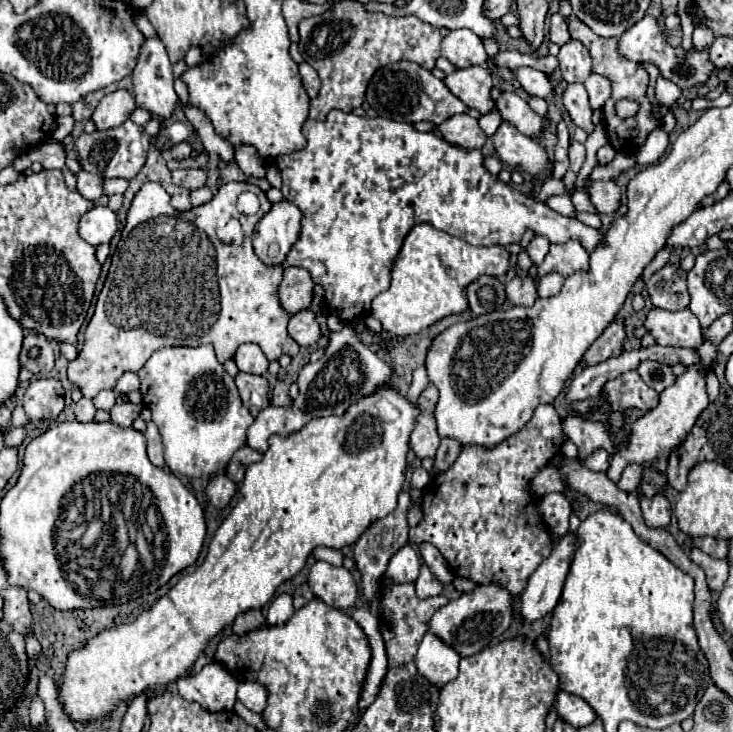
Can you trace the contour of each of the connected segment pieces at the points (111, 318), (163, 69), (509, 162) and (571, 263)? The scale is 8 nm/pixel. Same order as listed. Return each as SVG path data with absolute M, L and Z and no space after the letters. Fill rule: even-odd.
M148 182L142 186L128 210L122 240L112 256L110 272L98 296L94 316L86 328L86 342L78 358L68 366L68 380L82 388L84 398L94 398L100 390L114 388L124 372L138 372L152 352L162 346L212 344L220 364L234 358L238 346L244 342L258 344L268 360L278 360L282 354L298 354L300 346L286 332L290 314L282 310L278 302L278 286L282 282L284 266L266 266L252 248L252 230L270 206L270 200L260 188L248 182L230 182L220 186L210 202L188 212L176 212L170 208L170 196L160 184ZM242 192L254 192L260 198L260 210L256 216L244 216L238 212L236 200ZM234 216L242 222L246 240L240 248L226 248L216 236L214 220L220 220L220 226L224 226Z
M158 36L146 38L140 46L138 64L132 72L136 106L154 112L162 118L170 118L178 96L172 88L172 64L166 48Z
M508 122L500 124L500 128L492 136L492 142L498 158L510 170L522 170L530 176L550 176L554 170L546 148L538 140L520 134Z
M568 240L566 244L552 244L548 256L544 262L538 266L538 278L548 274L548 272L560 272L562 276L570 276L576 270L586 270L588 268L588 252L580 242Z

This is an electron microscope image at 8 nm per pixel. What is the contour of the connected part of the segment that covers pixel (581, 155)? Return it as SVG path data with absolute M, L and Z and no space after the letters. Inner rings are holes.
M570 142L570 148L568 148L568 156L570 156L570 168L564 176L564 182L568 188L572 188L574 180L576 180L576 174L580 170L580 166L584 164L584 158L586 158L586 150L584 150L584 144L580 142Z

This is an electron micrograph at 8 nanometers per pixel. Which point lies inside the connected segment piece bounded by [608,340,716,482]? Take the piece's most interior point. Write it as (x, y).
(656, 434)

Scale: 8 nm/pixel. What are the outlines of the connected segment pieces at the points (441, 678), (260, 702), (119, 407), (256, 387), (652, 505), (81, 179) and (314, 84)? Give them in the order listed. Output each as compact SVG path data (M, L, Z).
M424 634L416 654L416 668L424 678L428 678L436 686L444 686L456 678L458 662L460 654L456 654L456 650L436 638L436 634Z
M240 682L238 700L252 712L262 712L268 704L268 688L260 682Z
M122 402L122 404L116 404L116 406L110 410L110 420L112 420L114 424L120 424L120 426L132 426L132 422L140 416L142 410L144 410L144 404Z
M238 372L236 374L236 386L240 392L240 398L244 402L244 406L256 416L260 410L270 406L268 400L268 382L264 376L256 376L256 374L246 374L246 372Z
M638 494L638 498L640 498L640 508L642 508L642 514L644 514L644 520L648 526L666 528L670 524L672 508L670 508L670 502L666 496L656 494L656 496L648 498L644 494Z
M80 172L78 176L78 192L86 200L98 200L104 196L104 178L90 172Z
M302 62L302 64L300 64L300 76L302 76L302 84L304 84L308 96L310 96L310 98L316 98L316 94L318 94L318 90L320 90L318 72L316 72L310 64Z

